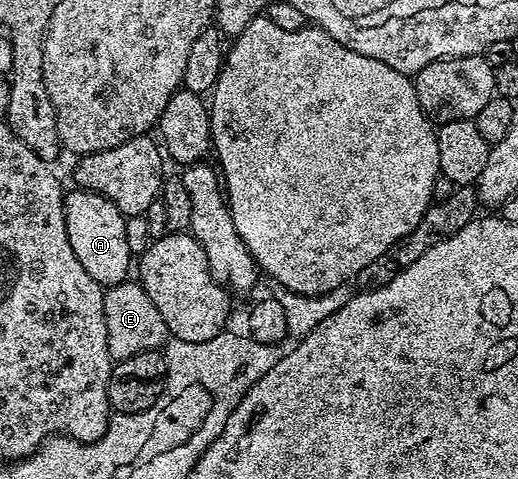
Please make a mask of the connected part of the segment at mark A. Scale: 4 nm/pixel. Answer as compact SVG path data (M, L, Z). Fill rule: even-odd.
M72 189L65 194L64 212L66 213L66 233L70 237L70 249L74 249L74 257L78 257L78 261L82 261L82 269L86 269L86 273L90 273L90 277L94 277L94 281L98 281L101 287L107 289L115 283L123 283L129 278L128 266L133 266L134 256L130 245L126 245L126 225L124 220L126 216L114 206L110 201L106 201L106 197L102 197L93 191L81 191Z

